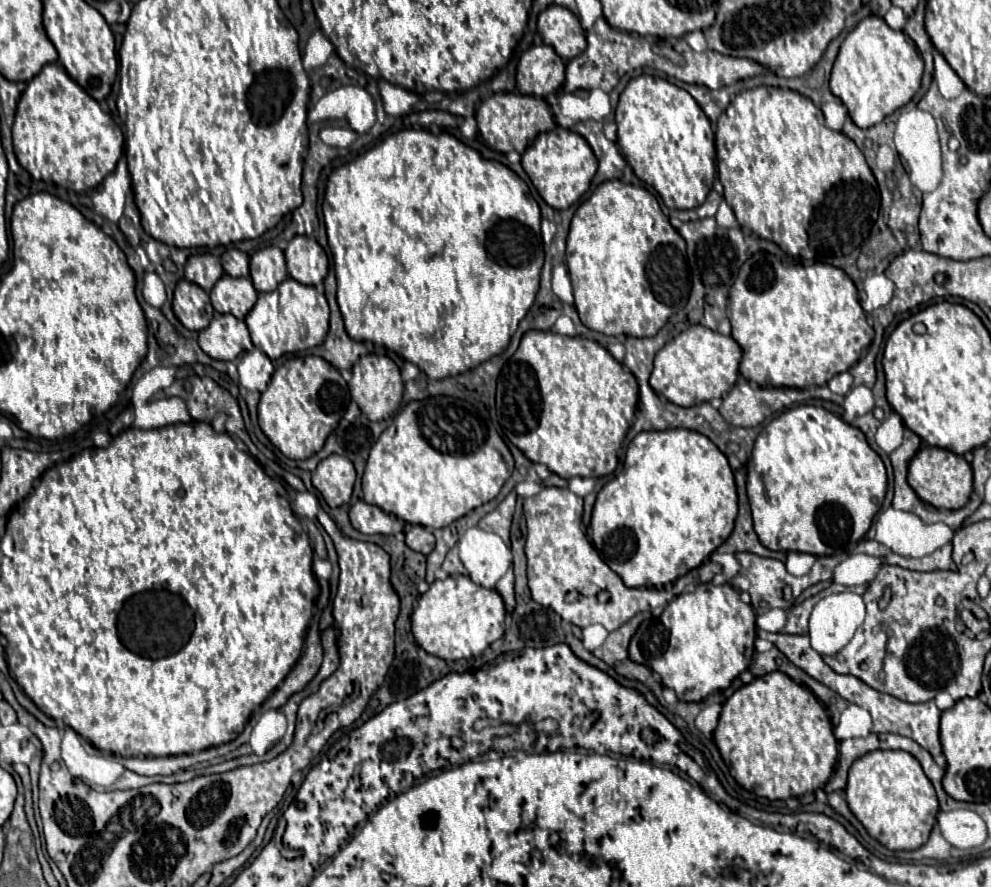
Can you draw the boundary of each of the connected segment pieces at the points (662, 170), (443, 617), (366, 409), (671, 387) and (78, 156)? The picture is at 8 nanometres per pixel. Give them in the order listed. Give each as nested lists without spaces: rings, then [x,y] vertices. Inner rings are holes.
[[[639,75],[629,81],[615,109],[617,145],[633,173],[651,185],[671,209],[695,209],[715,181],[715,133],[697,105],[681,87],[661,77]]]
[[[447,577],[435,581],[419,597],[411,617],[411,633],[421,649],[445,661],[479,657],[497,639],[503,637],[505,605],[495,589],[475,585],[469,577]]]
[[[365,355],[353,365],[351,373],[353,373],[353,377],[349,381],[351,399],[359,405],[359,409],[363,411],[363,415],[367,419],[371,419],[371,421],[389,419],[399,409],[401,395],[403,395],[403,379],[401,379],[399,367],[389,357]]]
[[[691,325],[655,355],[649,385],[681,407],[701,405],[713,397],[723,397],[737,381],[741,349],[733,337],[711,331],[703,325]]]
[[[57,63],[45,65],[41,73],[29,81],[17,103],[13,147],[17,161],[33,175],[33,179],[87,193],[115,169],[123,153],[123,141],[123,131],[113,117],[105,113]]]

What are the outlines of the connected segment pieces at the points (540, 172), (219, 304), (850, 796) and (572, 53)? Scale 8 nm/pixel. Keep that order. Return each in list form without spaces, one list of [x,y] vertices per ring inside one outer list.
[[[563,127],[541,133],[535,143],[523,153],[521,165],[533,187],[553,209],[567,209],[575,201],[579,201],[579,197],[589,189],[591,179],[597,171],[597,161],[587,141],[579,133]]]
[[[223,275],[209,295],[217,313],[231,313],[239,319],[245,319],[257,301],[257,291],[249,277],[235,279],[231,275]]]
[[[877,749],[855,759],[849,767],[845,801],[867,833],[891,851],[921,847],[927,841],[939,811],[931,781],[923,773],[919,761],[903,751]]]
[[[557,5],[547,7],[537,19],[537,29],[543,43],[551,45],[563,59],[573,59],[587,47],[585,31],[569,9],[559,9]]]

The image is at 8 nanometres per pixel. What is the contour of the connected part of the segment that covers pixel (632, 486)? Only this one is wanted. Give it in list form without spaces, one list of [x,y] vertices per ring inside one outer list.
[[[691,429],[643,431],[627,447],[621,475],[599,493],[591,519],[591,541],[601,559],[627,587],[661,587],[703,563],[729,535],[737,517],[737,489],[727,457],[713,441]]]

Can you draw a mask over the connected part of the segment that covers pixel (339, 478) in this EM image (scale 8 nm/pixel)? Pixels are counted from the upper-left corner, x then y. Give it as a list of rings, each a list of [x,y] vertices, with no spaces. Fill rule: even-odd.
[[[329,455],[313,471],[313,487],[323,495],[329,507],[349,503],[355,483],[355,467],[341,455]]]

